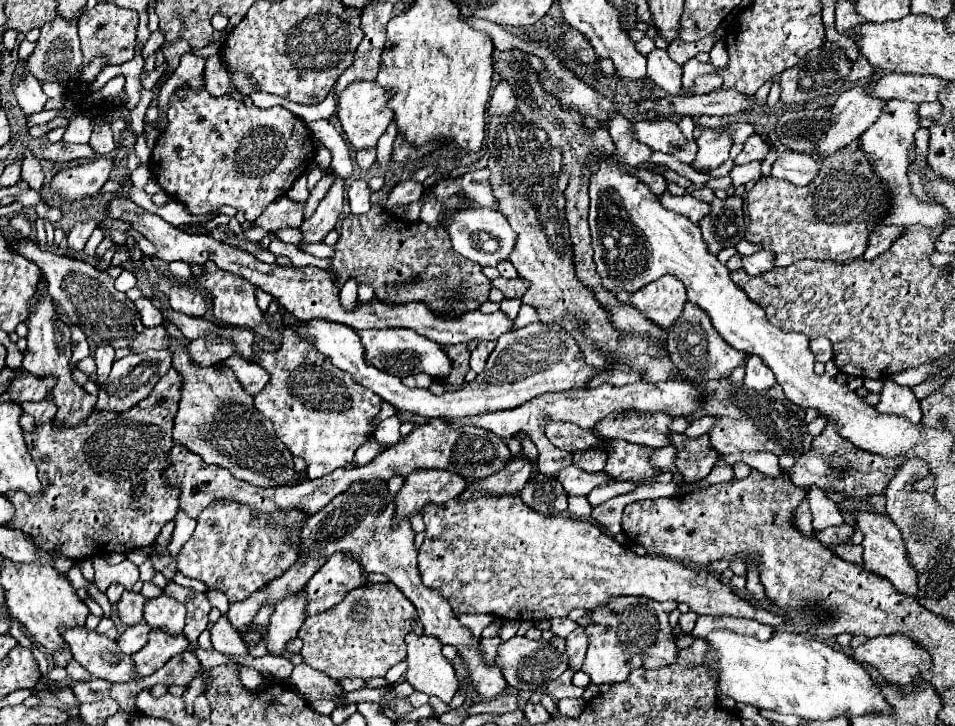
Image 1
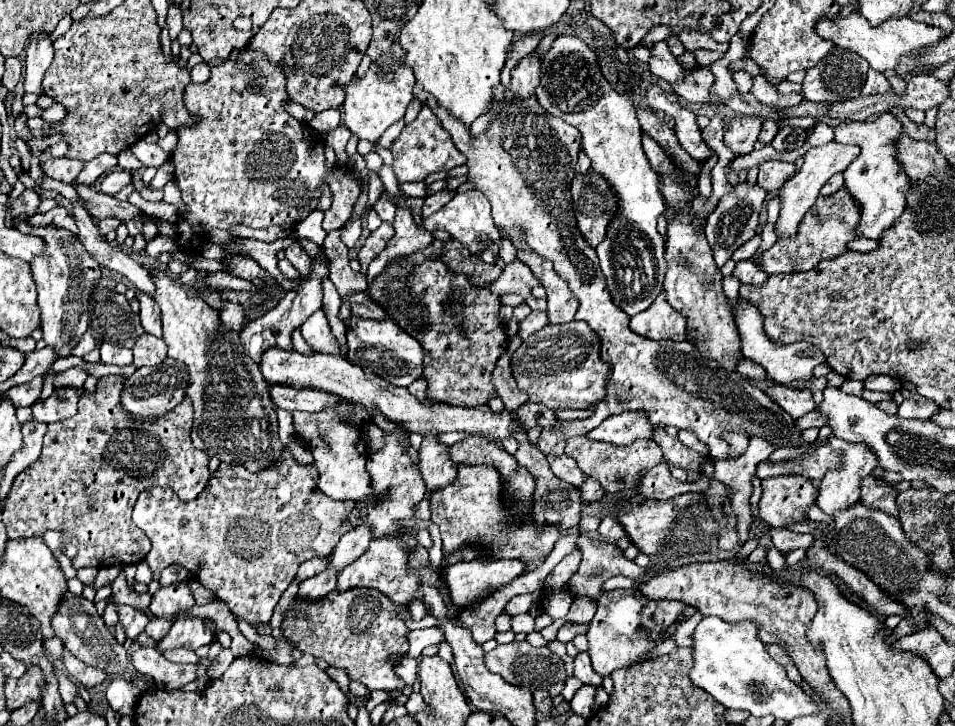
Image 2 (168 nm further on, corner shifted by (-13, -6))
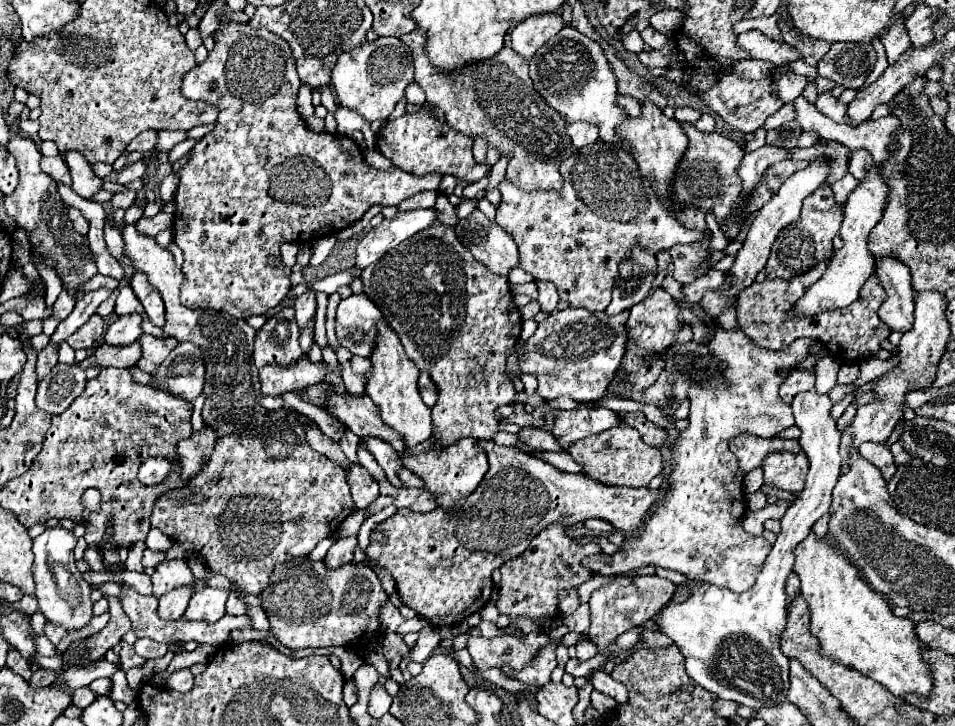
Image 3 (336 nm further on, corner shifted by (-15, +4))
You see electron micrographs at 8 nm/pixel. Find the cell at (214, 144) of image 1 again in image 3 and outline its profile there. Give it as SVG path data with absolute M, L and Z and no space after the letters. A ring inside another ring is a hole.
M221 16L221 24L215 30L215 48L209 52L207 60L203 64L197 64L191 72L187 72L187 76L183 78L183 96L189 100L205 100L211 102L215 106L219 106L219 118L217 118L217 128L203 136L201 142L191 150L191 160L179 168L179 190L175 194L175 214L173 214L173 236L177 246L183 250L183 276L185 282L181 284L181 304L187 308L209 308L209 310L217 310L217 312L227 312L235 318L247 320L249 316L259 316L259 314L267 314L267 310L275 308L285 294L291 288L291 268L285 268L283 264L279 266L269 266L269 256L281 256L281 244L285 242L309 242L315 238L321 238L321 234L333 232L333 230L343 230L347 226L351 226L353 222L357 222L371 206L379 204L379 206L397 206L399 202L411 198L417 192L423 190L439 190L441 184L441 174L429 174L429 176L411 176L409 172L403 172L397 166L391 166L389 170L377 170L373 166L367 166L363 160L363 154L359 150L358 144L355 144L351 138L341 136L341 134L315 134L305 126L305 120L299 116L295 100L297 100L297 90L299 90L299 76L297 76L297 68L295 68L295 58L291 54L289 44L281 38L275 36L273 32L269 32L267 28L253 28L249 24L237 24L227 20L225 16Z

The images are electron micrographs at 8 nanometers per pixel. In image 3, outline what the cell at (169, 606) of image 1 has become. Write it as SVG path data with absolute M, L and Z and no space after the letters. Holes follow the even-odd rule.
M173 558L165 560L155 568L153 580L153 596L161 596L169 590L175 590L185 584L193 584L193 572L187 566L185 558Z

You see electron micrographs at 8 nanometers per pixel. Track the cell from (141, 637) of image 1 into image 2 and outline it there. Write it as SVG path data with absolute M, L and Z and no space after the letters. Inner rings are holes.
M151 618L151 622L145 628L145 634L149 634L149 638L153 638L155 642L159 642L171 628L171 620L165 618Z

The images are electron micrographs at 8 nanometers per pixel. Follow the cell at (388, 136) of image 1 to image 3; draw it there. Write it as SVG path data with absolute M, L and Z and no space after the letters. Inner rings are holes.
M413 82L413 84L409 84L409 86L407 86L405 98L407 98L407 102L409 102L409 104L425 104L425 94L423 94L423 90L419 88L419 84L417 84L417 82Z

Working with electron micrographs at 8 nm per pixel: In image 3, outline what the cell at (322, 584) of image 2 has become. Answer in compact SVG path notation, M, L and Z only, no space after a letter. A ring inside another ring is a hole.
M347 536L347 538L339 538L327 552L325 556L325 564L327 568L339 568L343 564L353 562L353 554L357 548L357 536Z

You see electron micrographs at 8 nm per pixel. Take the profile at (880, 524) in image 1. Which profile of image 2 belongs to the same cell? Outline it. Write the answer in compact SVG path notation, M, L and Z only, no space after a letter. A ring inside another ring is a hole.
M865 476L861 482L861 504L881 510L893 518L897 518L897 504L895 504L895 490L889 484L879 486L873 476Z

